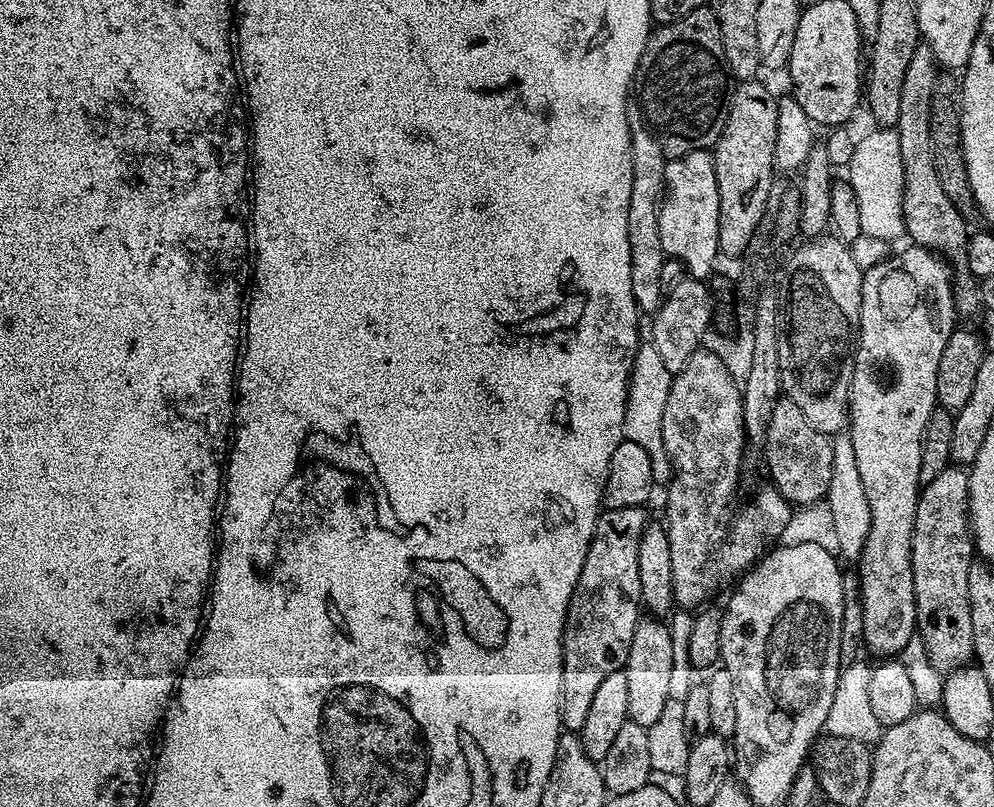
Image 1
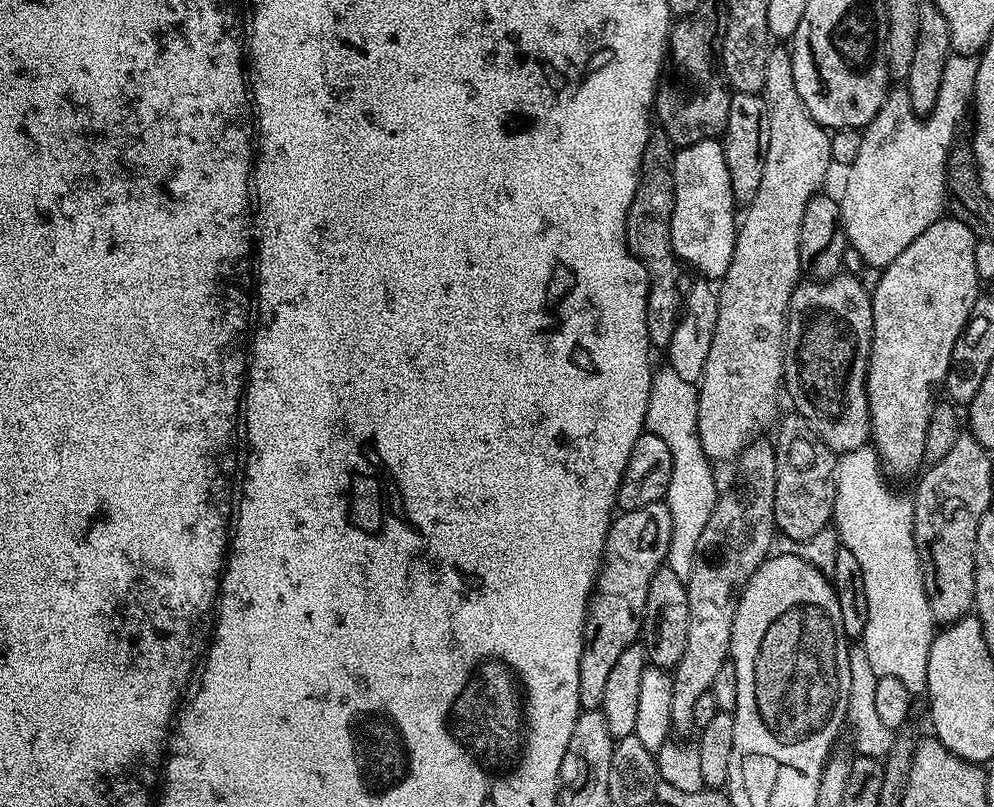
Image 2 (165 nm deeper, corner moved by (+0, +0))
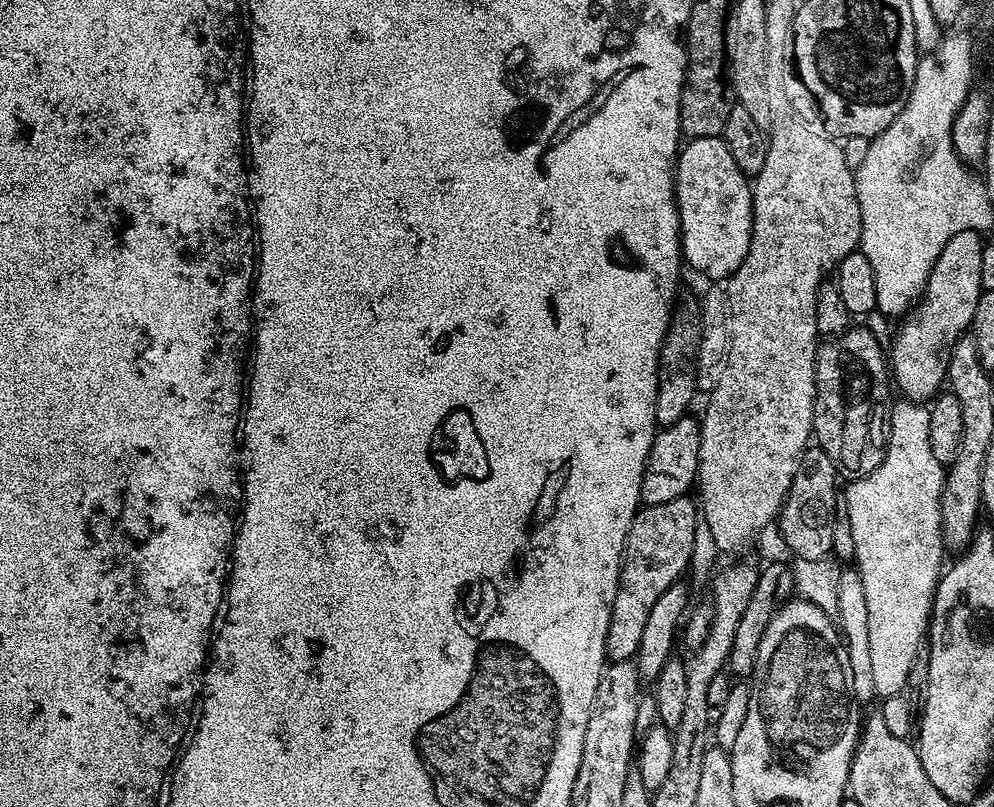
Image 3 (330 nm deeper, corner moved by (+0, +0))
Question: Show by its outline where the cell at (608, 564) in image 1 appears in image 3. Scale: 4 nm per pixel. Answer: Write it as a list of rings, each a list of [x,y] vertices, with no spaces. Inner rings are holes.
[[[691,495],[674,498],[674,502],[649,504],[637,511],[626,538],[620,585],[612,603],[612,621],[606,634],[609,661],[632,660],[635,657],[654,602],[658,602],[664,591],[689,571],[697,523],[698,504]]]

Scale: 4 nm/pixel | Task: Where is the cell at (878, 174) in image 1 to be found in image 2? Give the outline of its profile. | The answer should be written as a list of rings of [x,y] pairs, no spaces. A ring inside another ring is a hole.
[[[955,54],[949,56],[946,62],[946,70],[942,74],[942,86],[938,90],[938,98],[936,104],[933,106],[931,112],[927,113],[921,118],[914,106],[910,102],[910,94],[907,87],[900,86],[900,88],[893,87],[889,91],[886,102],[882,104],[882,110],[878,110],[878,114],[873,118],[868,125],[861,131],[862,147],[858,150],[858,158],[854,158],[854,162],[847,169],[848,181],[844,184],[844,197],[839,197],[838,203],[840,206],[840,213],[844,219],[844,232],[848,236],[848,243],[851,251],[857,252],[862,259],[868,264],[873,264],[876,270],[883,270],[888,267],[890,262],[894,262],[894,258],[898,258],[898,254],[902,254],[902,250],[906,250],[906,246],[910,246],[910,242],[914,242],[918,238],[918,234],[922,234],[922,230],[926,230],[928,226],[933,224],[935,220],[941,219],[943,210],[946,208],[946,193],[948,190],[948,158],[954,151],[956,140],[956,127],[964,120],[964,115],[969,115],[970,109],[974,104],[974,97],[976,94],[976,79],[978,78],[978,60],[976,56],[957,56]]]

